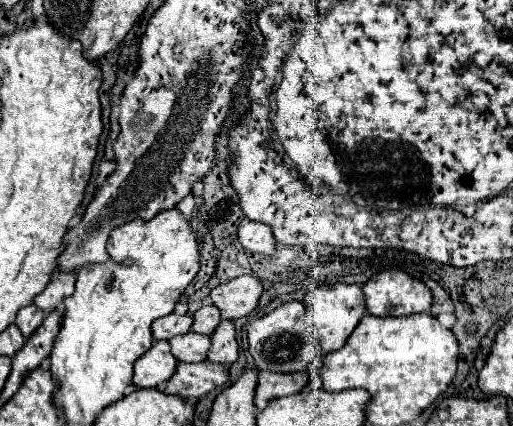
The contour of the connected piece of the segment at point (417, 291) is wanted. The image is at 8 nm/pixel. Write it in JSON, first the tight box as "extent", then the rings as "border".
{"extent":[362,270,432,316],"border":[[[402,270],[378,272],[362,290],[366,296],[366,310],[372,316],[408,316],[428,312],[432,304],[430,288]]]}

